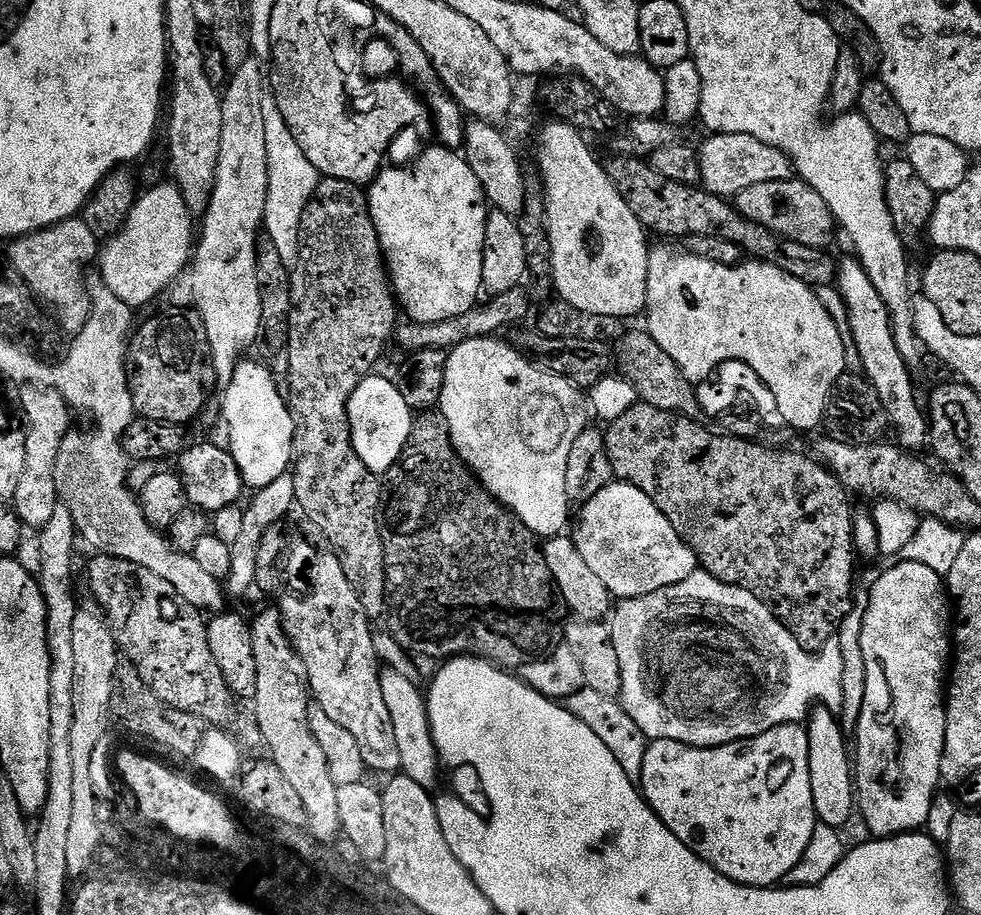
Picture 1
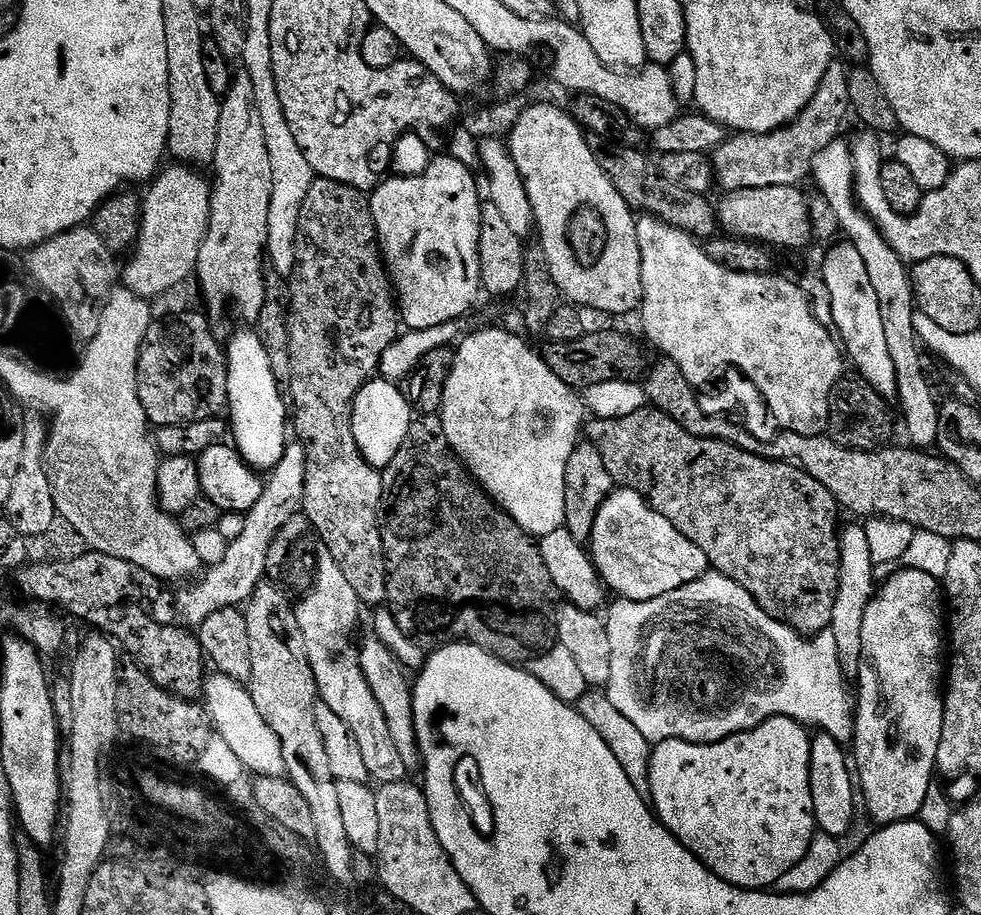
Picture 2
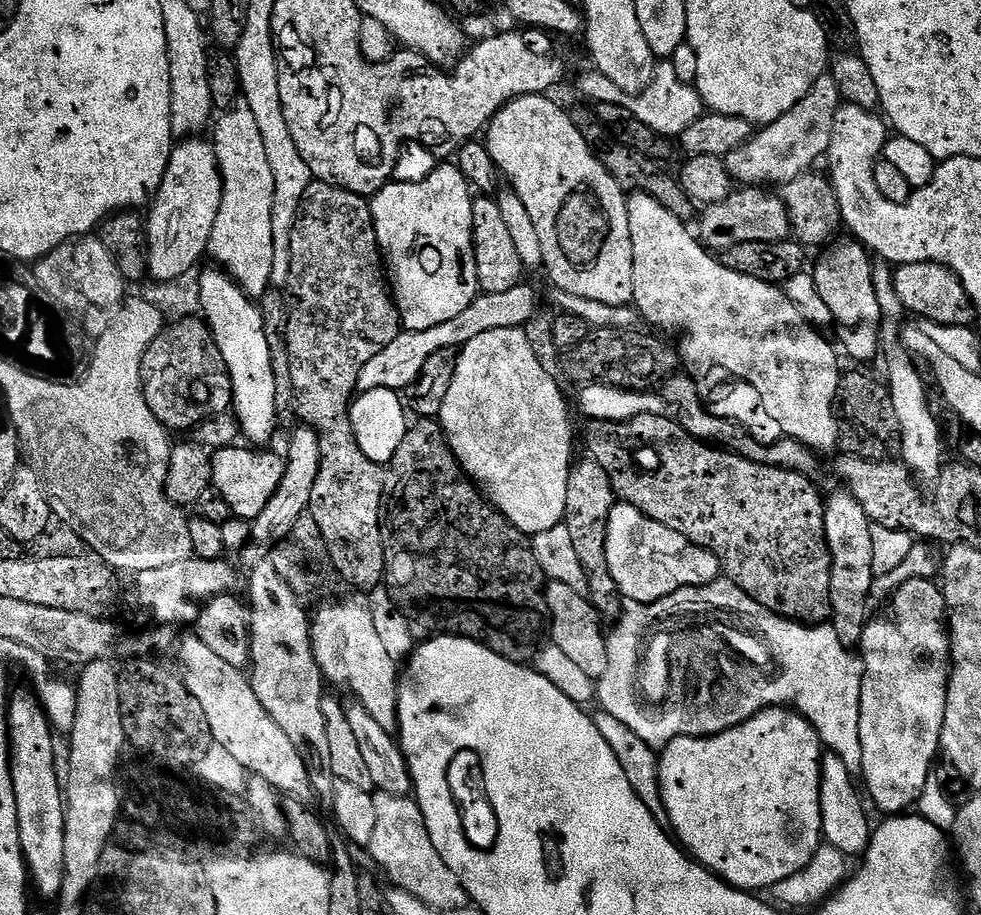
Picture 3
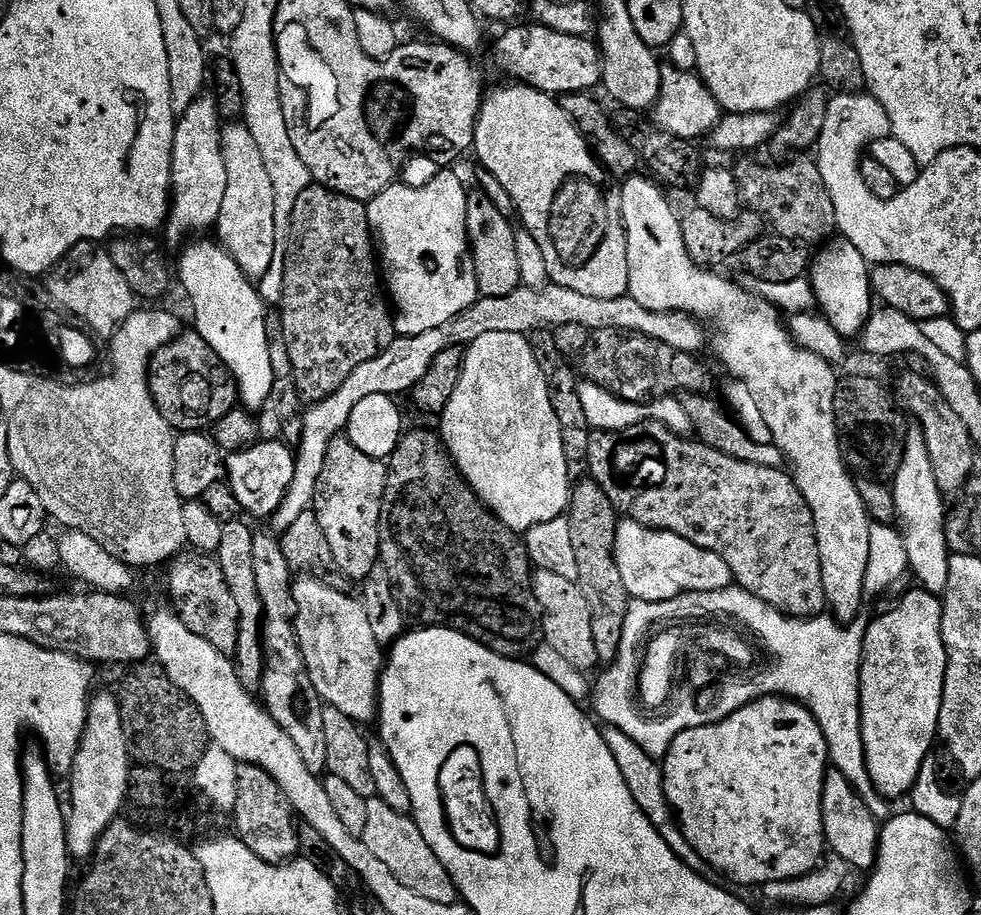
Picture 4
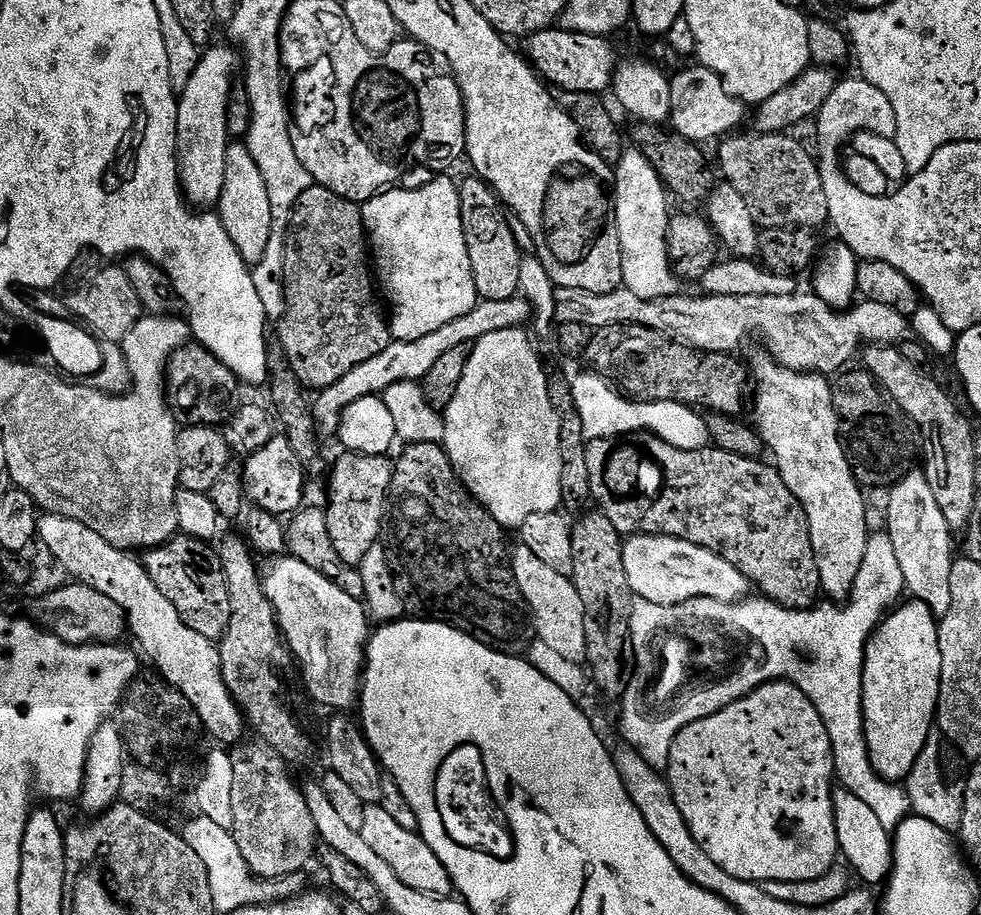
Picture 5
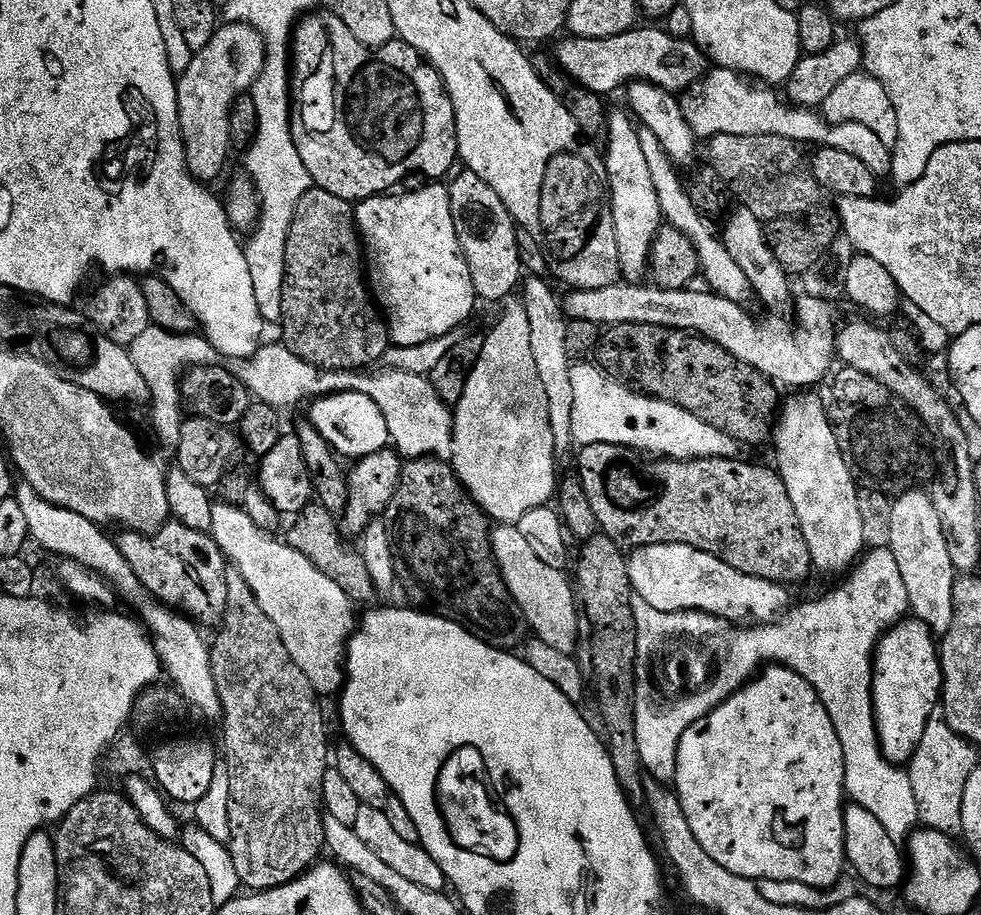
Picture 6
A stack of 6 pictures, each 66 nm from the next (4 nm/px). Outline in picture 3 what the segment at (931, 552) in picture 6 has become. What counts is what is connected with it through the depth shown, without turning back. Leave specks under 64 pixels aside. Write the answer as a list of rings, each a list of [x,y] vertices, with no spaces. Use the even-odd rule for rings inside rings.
[[[880,262],[873,267],[874,294],[878,294],[878,310],[880,311],[880,352],[884,356],[884,368],[888,371],[886,387],[890,394],[890,402],[894,402],[894,414],[900,426],[900,450],[902,463],[908,467],[917,481],[925,480],[928,486],[935,485],[940,479],[942,463],[940,451],[944,444],[940,441],[940,424],[928,405],[929,385],[924,383],[914,370],[912,353],[904,345],[902,329],[905,327],[906,313],[902,306],[902,298],[898,298],[898,290],[894,290],[894,272],[887,263]]]

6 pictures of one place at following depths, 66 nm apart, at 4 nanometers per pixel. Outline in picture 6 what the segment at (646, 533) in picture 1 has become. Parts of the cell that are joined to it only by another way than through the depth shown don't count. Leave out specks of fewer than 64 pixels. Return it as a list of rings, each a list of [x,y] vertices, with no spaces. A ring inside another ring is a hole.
[[[659,544],[658,546],[637,548],[628,556],[628,573],[633,593],[639,599],[650,602],[650,606],[654,606],[654,610],[663,612],[705,612],[711,616],[721,616],[723,620],[731,620],[738,626],[755,626],[777,619],[789,607],[789,589],[785,585],[754,578],[750,574],[742,574],[738,570],[726,566],[726,562],[722,562],[702,550],[694,550],[694,546]]]

